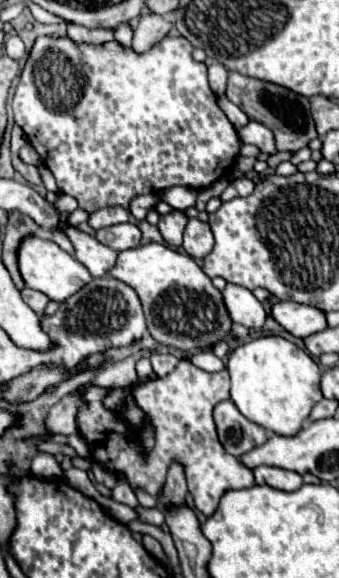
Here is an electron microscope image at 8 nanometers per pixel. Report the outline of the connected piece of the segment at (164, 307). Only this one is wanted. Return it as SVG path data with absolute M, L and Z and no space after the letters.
M148 243L118 253L116 265L108 275L130 285L144 307L146 323L152 337L164 345L174 345L182 351L204 349L216 345L230 333L230 317L224 307L220 291L212 285L210 277L198 267L198 263L164 243Z

